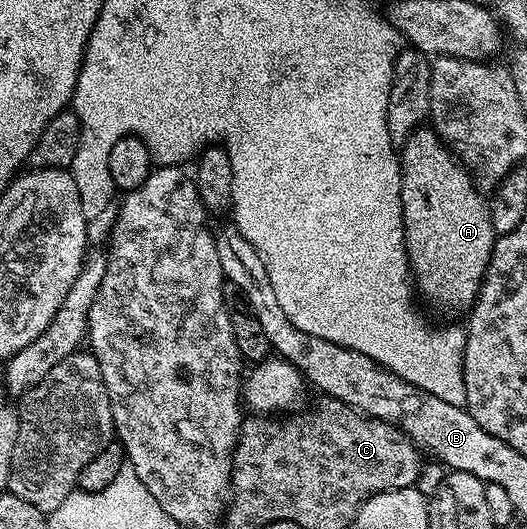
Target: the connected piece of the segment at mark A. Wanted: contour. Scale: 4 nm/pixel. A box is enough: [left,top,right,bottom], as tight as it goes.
[399,125,495,312]

